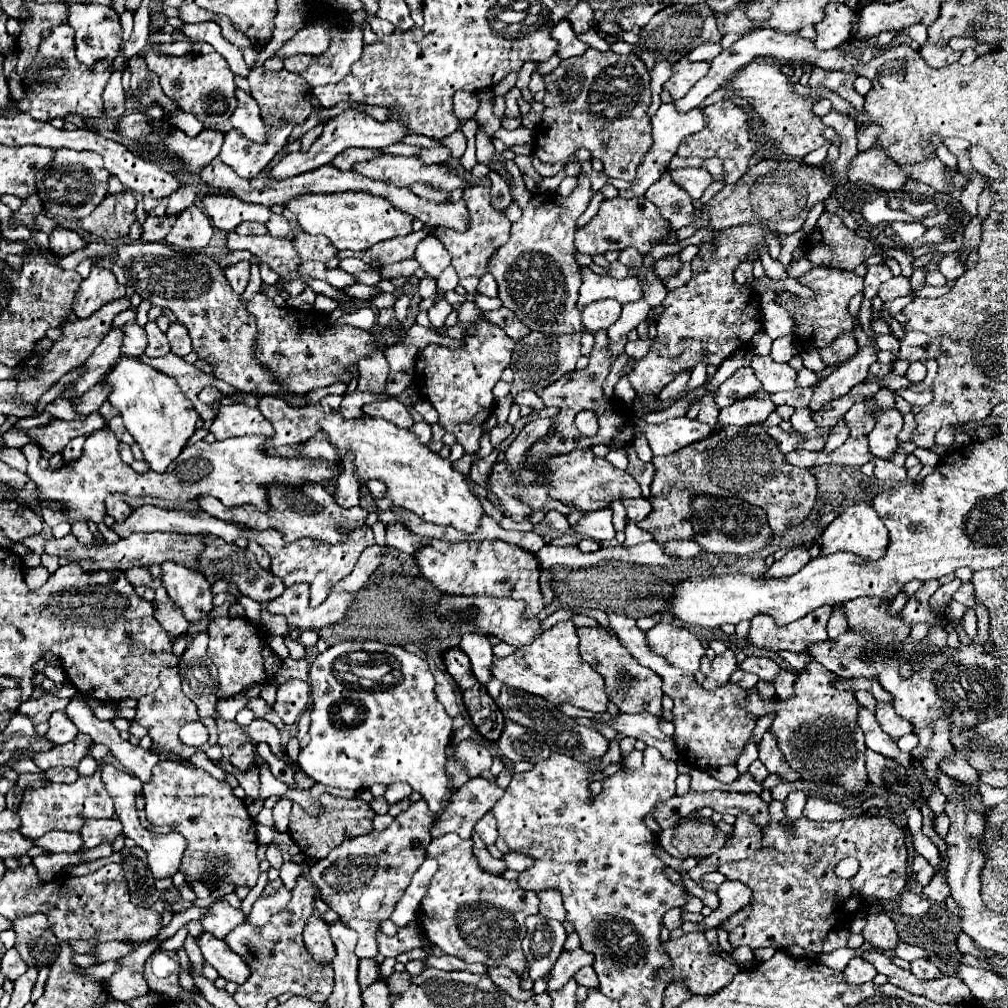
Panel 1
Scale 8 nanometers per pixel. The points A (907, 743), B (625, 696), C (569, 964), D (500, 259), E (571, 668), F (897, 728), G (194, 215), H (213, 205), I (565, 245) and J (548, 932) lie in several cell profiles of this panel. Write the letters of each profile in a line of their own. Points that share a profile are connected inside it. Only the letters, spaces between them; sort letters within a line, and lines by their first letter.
A
B
C
D I
E
F
G
H
J

